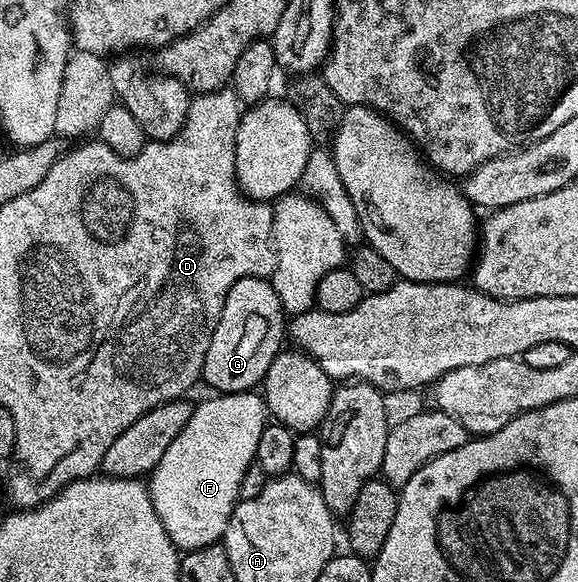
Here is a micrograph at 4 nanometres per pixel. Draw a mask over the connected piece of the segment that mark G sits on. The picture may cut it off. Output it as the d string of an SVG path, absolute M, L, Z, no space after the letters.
M251 276L234 282L234 286L230 286L226 294L226 302L222 306L218 326L214 326L214 334L210 338L210 350L206 350L203 383L208 383L212 390L220 394L253 391L263 381L266 370L270 370L270 362L274 362L274 358L282 351L283 344L280 343L283 340L286 340L286 313L271 279Z

